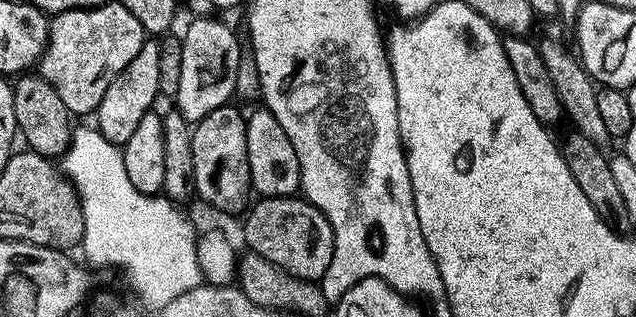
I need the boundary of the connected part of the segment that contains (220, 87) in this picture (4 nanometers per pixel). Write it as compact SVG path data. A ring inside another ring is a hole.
M196 19L187 28L187 33L182 33L183 41L181 61L181 82L177 95L177 110L186 120L197 122L205 118L219 105L228 103L235 92L235 63L239 60L239 52L235 49L235 32L227 24L218 24L218 19Z

